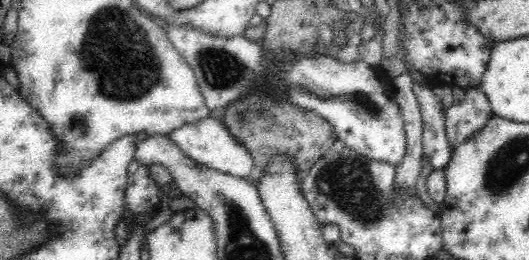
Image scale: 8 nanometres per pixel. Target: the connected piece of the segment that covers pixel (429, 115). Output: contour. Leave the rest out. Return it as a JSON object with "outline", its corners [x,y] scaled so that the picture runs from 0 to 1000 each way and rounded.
{"outline":[[[781,312],[783,365],[796,412],[800,485],[800,608],[813,619],[819,650],[839,650],[853,612],[843,542],[841,442],[836,392],[820,365],[815,335]]]}

